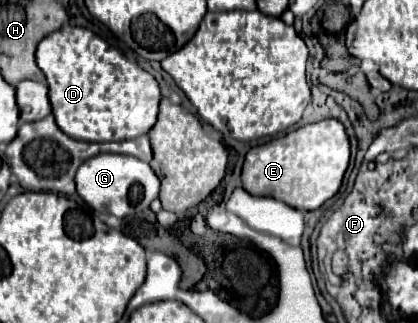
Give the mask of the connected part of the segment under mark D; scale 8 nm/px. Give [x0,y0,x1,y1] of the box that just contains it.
[36,26,160,140]

